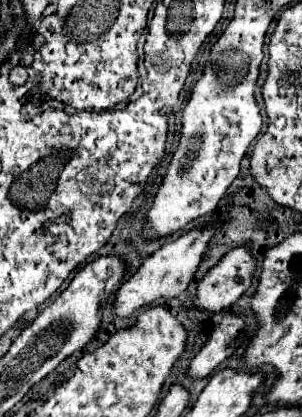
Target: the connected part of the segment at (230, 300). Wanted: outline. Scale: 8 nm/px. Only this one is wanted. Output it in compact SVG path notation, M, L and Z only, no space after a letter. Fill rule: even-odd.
M243 246L227 252L197 286L195 306L213 312L235 304L251 286L257 270L257 258Z

